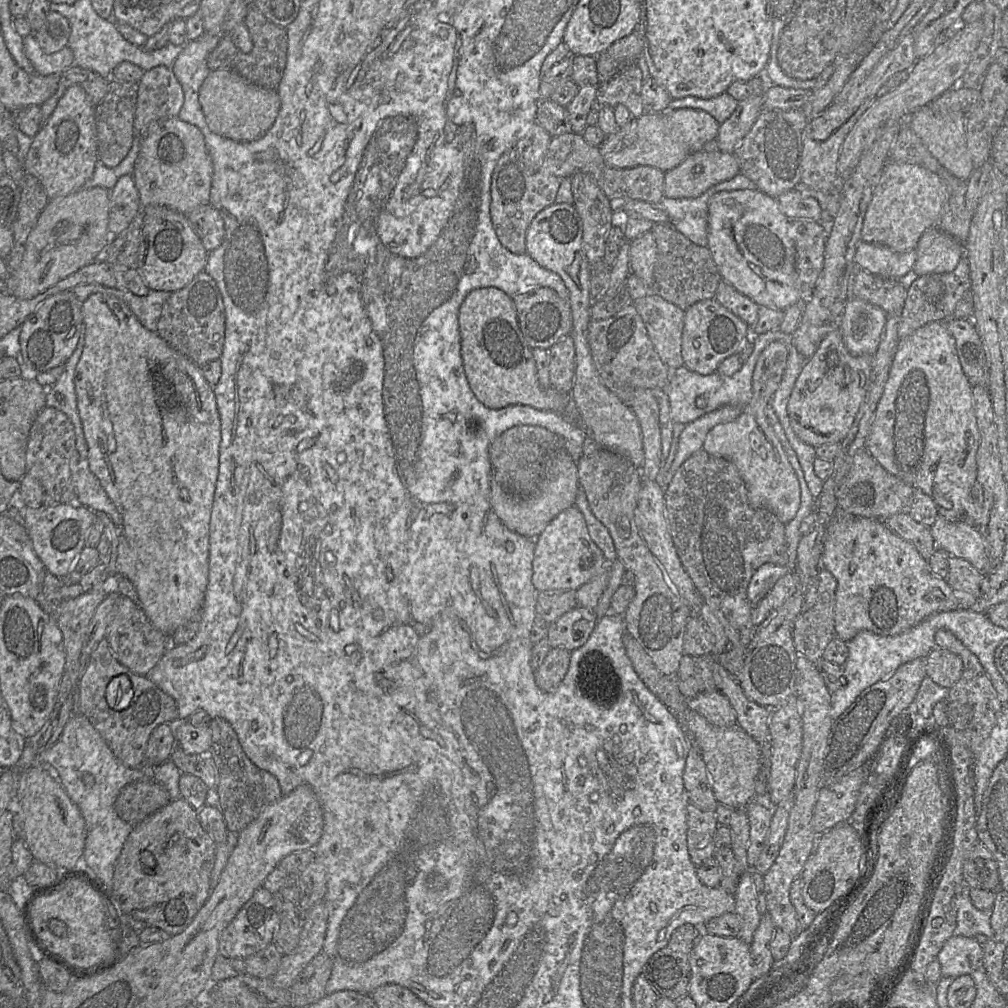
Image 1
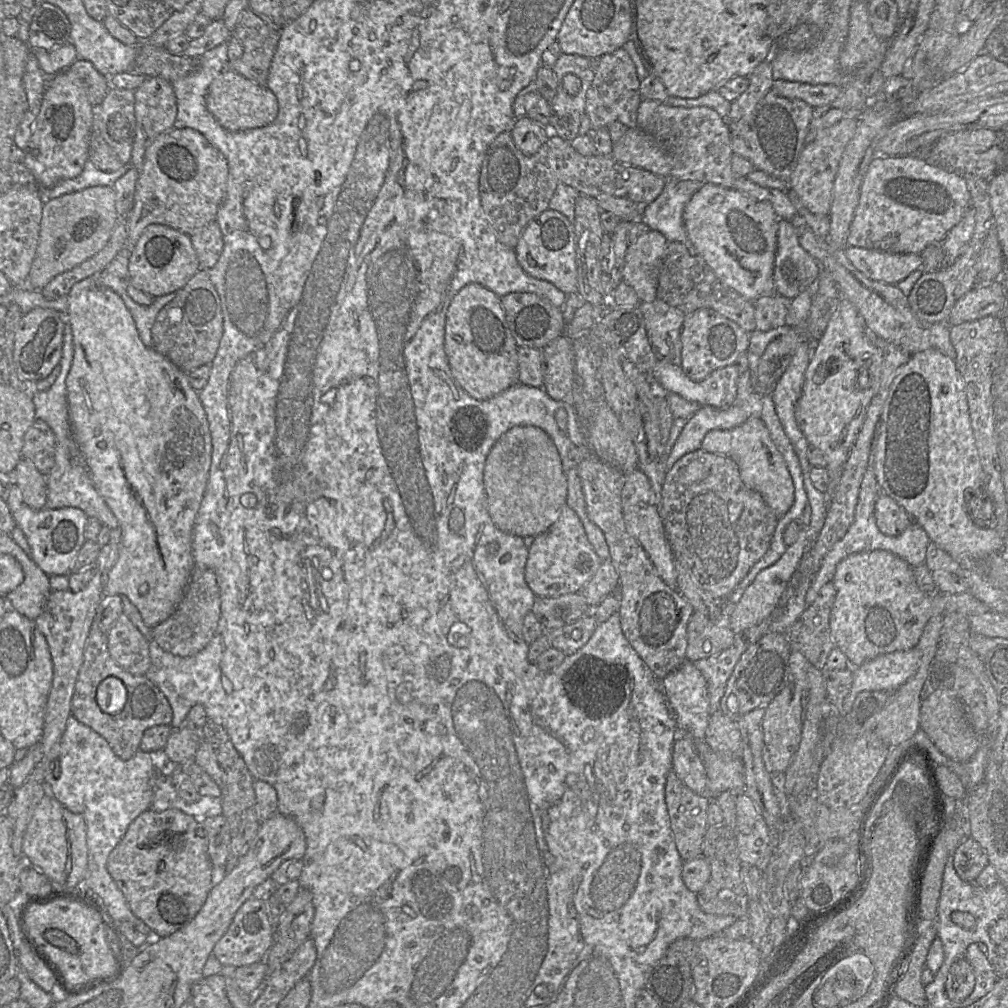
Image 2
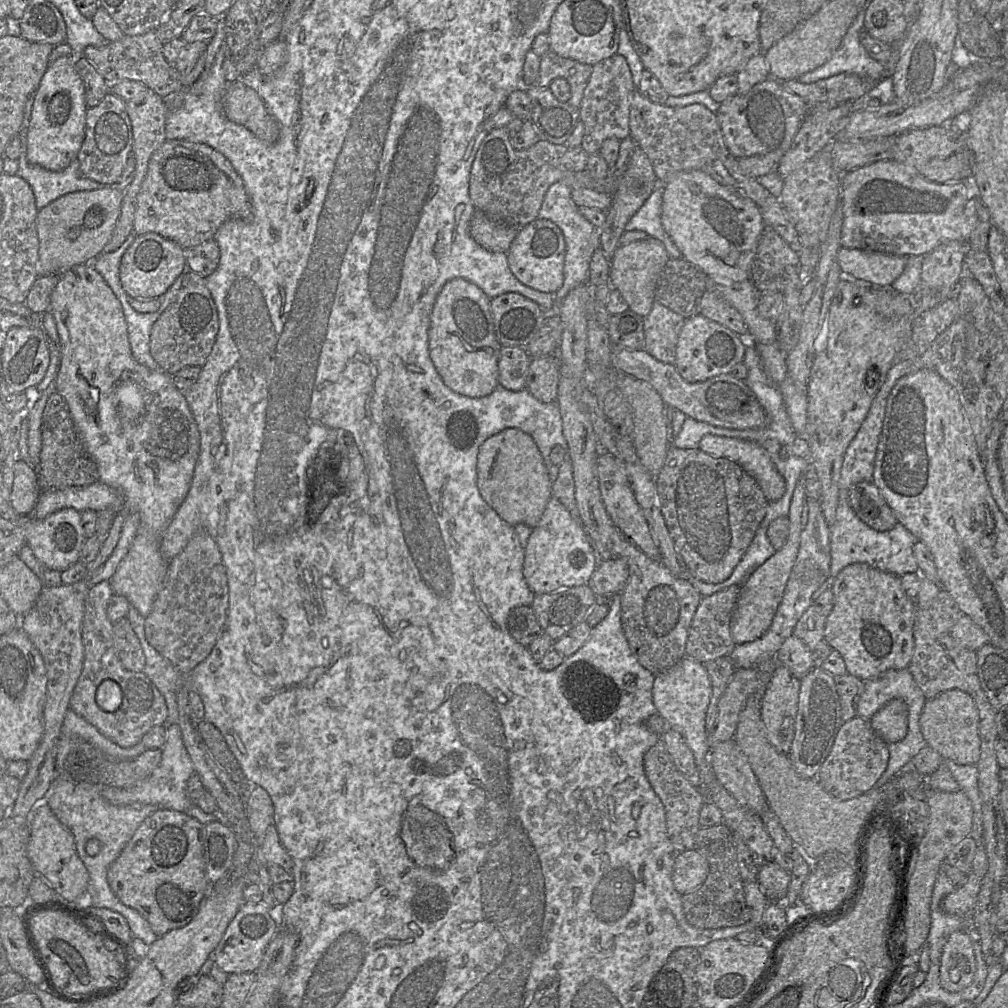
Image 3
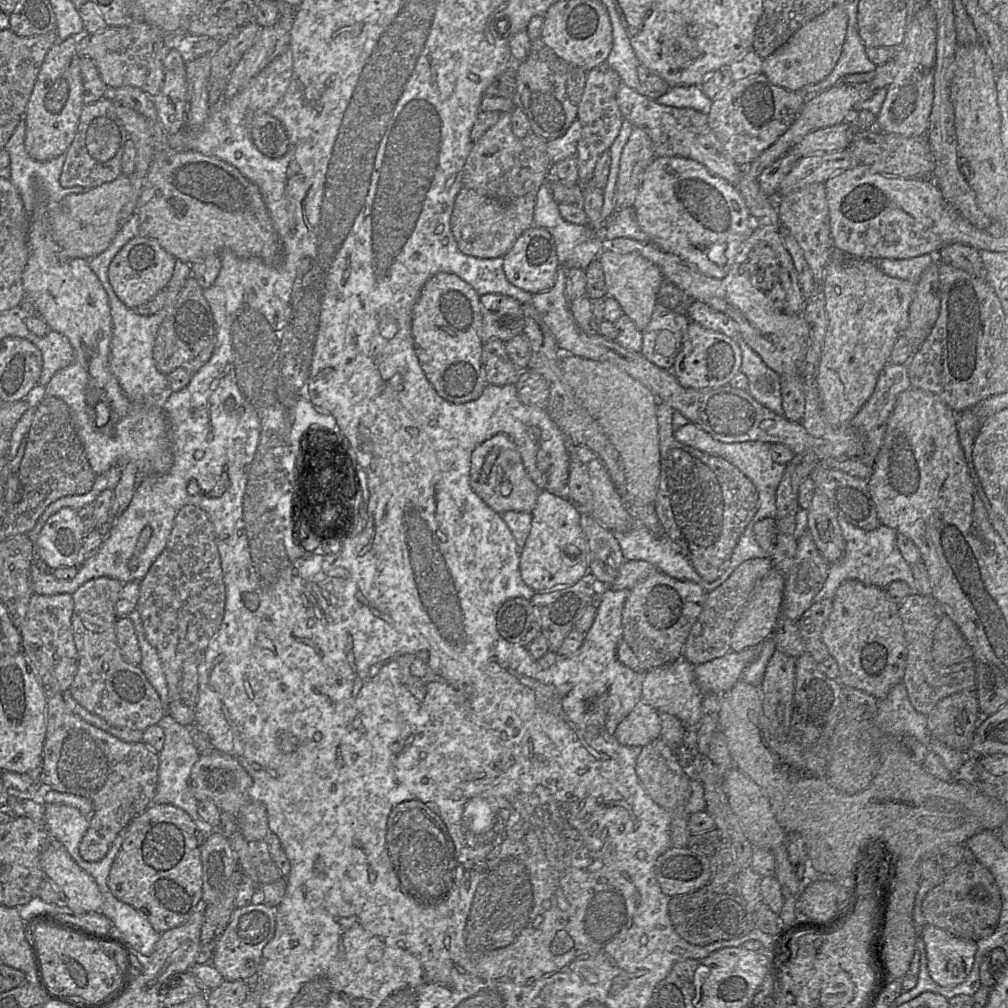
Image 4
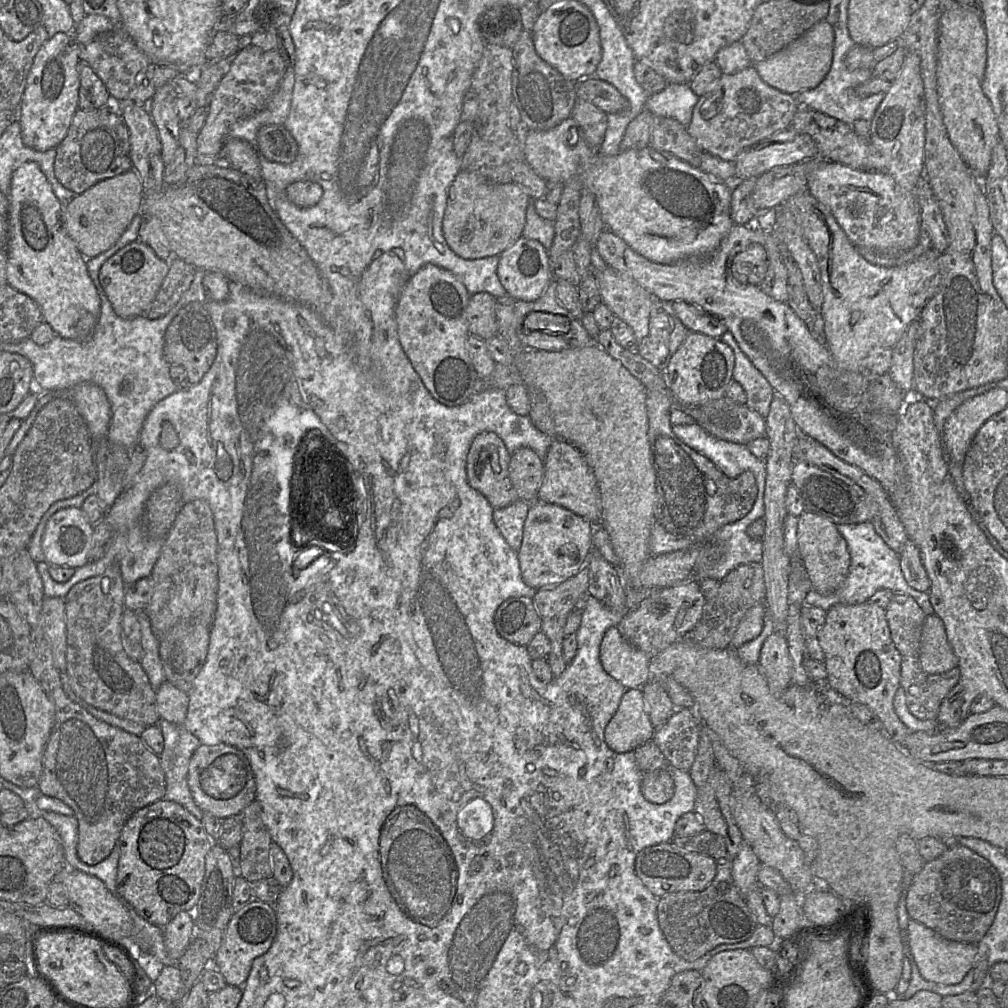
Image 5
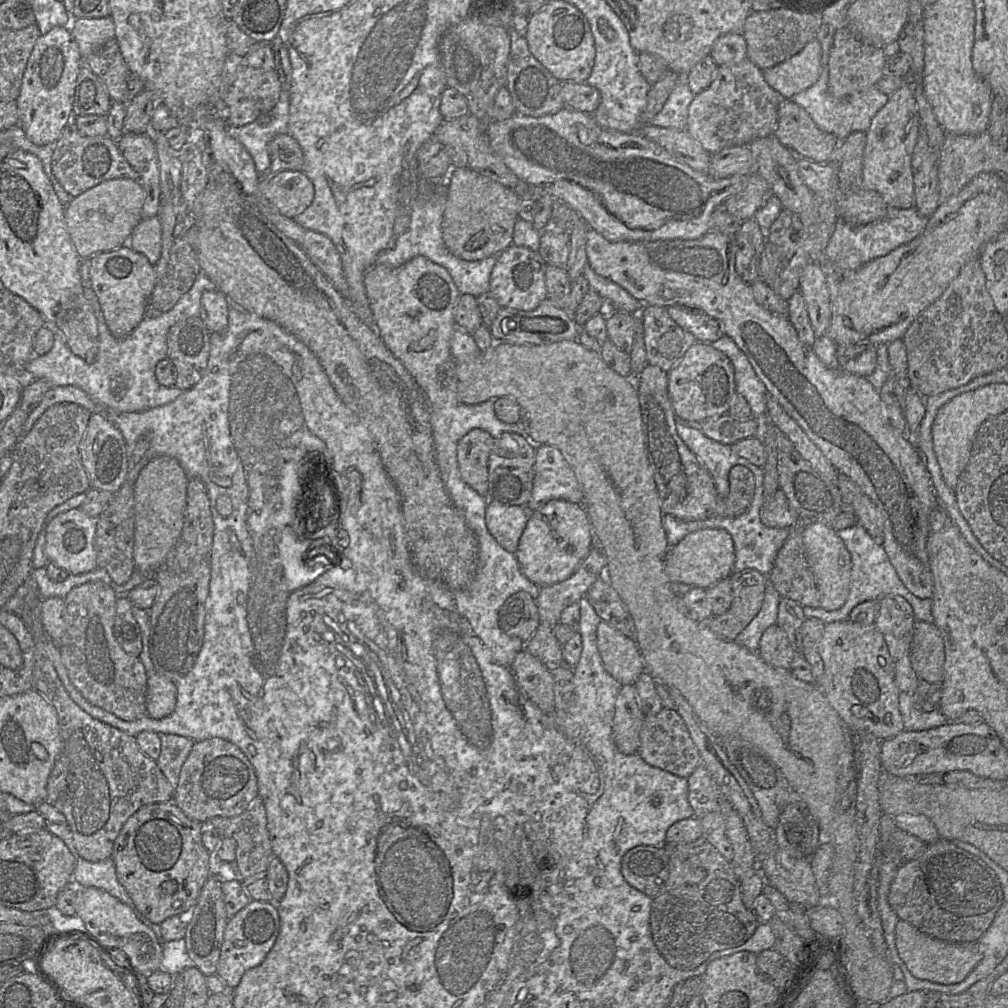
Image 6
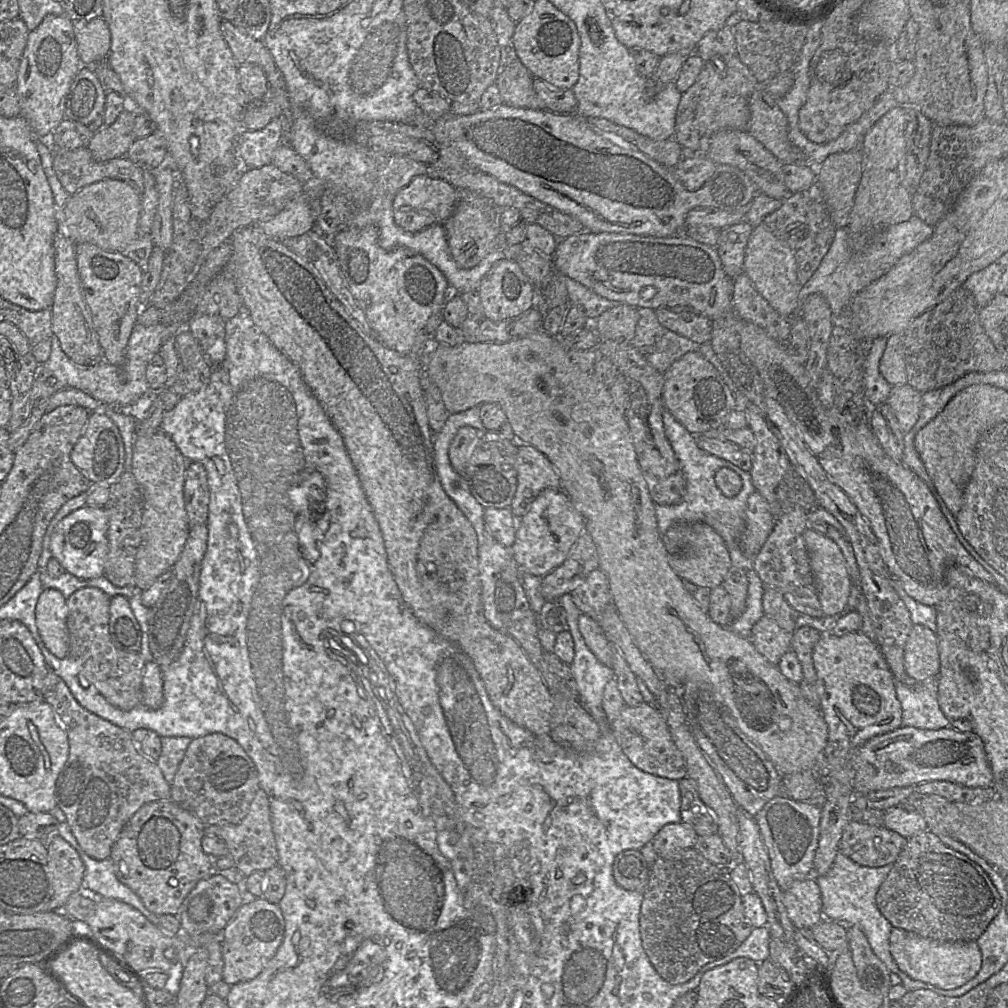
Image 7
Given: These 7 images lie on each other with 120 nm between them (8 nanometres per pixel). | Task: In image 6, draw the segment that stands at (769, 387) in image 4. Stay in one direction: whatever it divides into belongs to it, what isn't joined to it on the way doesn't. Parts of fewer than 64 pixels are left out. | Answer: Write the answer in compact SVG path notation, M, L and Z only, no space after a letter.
M727 335L709 343L723 352L734 367L735 390L742 395L750 406L755 420L767 415L767 400L770 397L766 386L758 378L751 363L736 343Z

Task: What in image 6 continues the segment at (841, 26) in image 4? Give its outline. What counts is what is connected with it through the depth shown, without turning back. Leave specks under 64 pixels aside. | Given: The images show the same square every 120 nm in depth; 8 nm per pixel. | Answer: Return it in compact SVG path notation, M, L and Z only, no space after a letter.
M814 38L789 59L762 70L763 78L782 98L791 99L817 82L821 57L821 44Z

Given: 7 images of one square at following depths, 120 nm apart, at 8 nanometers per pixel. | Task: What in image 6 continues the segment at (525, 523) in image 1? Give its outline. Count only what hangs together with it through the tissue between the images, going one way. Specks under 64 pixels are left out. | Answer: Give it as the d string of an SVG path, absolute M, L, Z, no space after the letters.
M473 429L457 445L457 462L463 481L485 496L488 488L488 458L496 439L481 429Z

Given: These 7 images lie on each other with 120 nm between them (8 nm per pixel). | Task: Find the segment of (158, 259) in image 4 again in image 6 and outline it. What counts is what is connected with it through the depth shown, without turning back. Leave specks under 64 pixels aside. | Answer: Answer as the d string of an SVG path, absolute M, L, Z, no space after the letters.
M128 247L96 253L89 259L91 286L99 300L106 324L114 337L123 339L145 318L147 303L157 284L155 266L145 255Z

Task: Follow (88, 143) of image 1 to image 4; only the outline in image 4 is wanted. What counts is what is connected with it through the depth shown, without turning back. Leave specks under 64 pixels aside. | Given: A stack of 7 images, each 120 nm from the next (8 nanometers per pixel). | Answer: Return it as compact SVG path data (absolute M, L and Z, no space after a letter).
M79 37L55 43L47 52L38 72L24 118L26 121L25 149L28 155L46 162L65 155L75 137L83 109L83 82L80 58L76 50Z

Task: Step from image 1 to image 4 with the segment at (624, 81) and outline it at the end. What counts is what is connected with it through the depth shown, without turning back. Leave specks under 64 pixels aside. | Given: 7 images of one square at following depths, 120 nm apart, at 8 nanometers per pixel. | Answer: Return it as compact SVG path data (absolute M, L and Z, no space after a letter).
M606 62L587 72L585 87L576 118L581 125L581 138L575 154L578 168L577 184L582 190L584 190L586 183L592 179L598 158L603 152L609 150L621 129L624 119L616 98L621 83L622 81L618 73Z

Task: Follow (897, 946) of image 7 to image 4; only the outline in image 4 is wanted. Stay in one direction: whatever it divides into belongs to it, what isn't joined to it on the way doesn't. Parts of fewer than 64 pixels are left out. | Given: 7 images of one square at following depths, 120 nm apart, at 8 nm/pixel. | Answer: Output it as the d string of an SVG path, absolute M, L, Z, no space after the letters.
M928 923L919 930L919 936L925 945L927 969L933 981L942 987L954 987L964 982L973 967L977 942L956 937Z

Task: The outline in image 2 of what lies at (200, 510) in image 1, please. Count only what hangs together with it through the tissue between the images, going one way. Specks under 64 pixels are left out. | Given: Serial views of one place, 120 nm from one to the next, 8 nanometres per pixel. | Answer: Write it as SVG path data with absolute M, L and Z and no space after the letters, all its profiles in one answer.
M96 276L76 283L67 294L66 323L73 335L73 360L66 378L67 403L73 438L84 456L93 486L104 499L119 522L120 544L118 558L104 583L103 595L124 595L140 612L144 623L152 629L165 621L177 608L194 569L192 556L193 527L206 489L211 465L212 441L206 413L199 393L188 381L187 374L152 348L146 347L138 334L131 313L122 298L101 284Z

